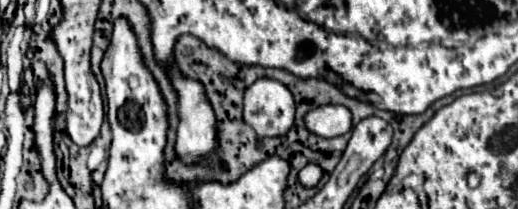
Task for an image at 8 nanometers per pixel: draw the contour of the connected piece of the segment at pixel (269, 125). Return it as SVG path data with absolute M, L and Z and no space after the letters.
M271 78L253 82L245 90L243 120L260 138L286 135L295 120L295 102L287 86Z

